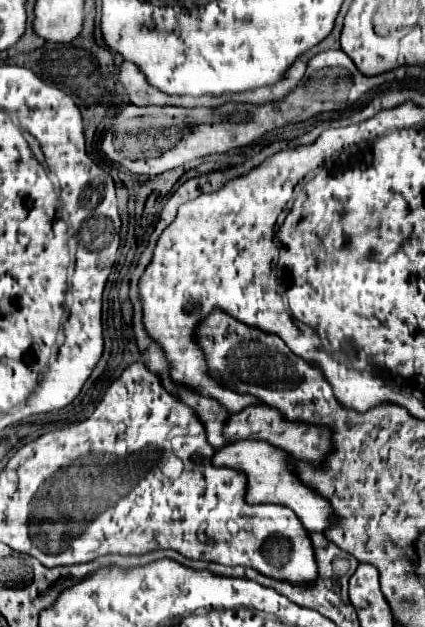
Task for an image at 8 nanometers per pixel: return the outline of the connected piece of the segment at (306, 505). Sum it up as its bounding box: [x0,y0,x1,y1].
[212,441,334,531]

